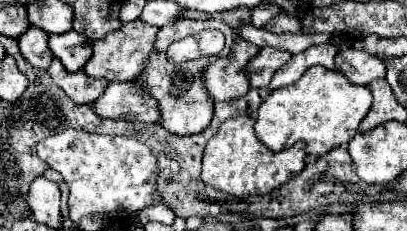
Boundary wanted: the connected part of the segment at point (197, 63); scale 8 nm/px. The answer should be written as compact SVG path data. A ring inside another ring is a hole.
M198 20L176 22L176 24L168 24L164 28L160 28L158 40L154 44L154 52L150 56L150 62L148 62L146 70L136 78L136 82L142 88L146 88L146 92L150 92L158 100L158 106L160 106L160 112L162 112L160 124L168 132L174 132L174 134L180 134L180 136L184 136L184 134L198 134L198 132L202 132L210 124L212 112L214 112L214 100L206 92L206 88L202 84L202 76L204 76L204 70L206 70L208 64L212 64L214 60L218 60L222 56L228 56L234 40L236 40L236 32L232 28L226 28L226 24L220 22L220 20L212 20L212 22L198 22ZM202 28L216 28L216 30L220 30L226 36L226 48L220 54L210 56L210 58L198 58L198 60L184 62L184 64L172 64L172 62L168 62L168 58L166 58L168 46L174 40L180 40L182 36L194 34L194 32L198 32Z

